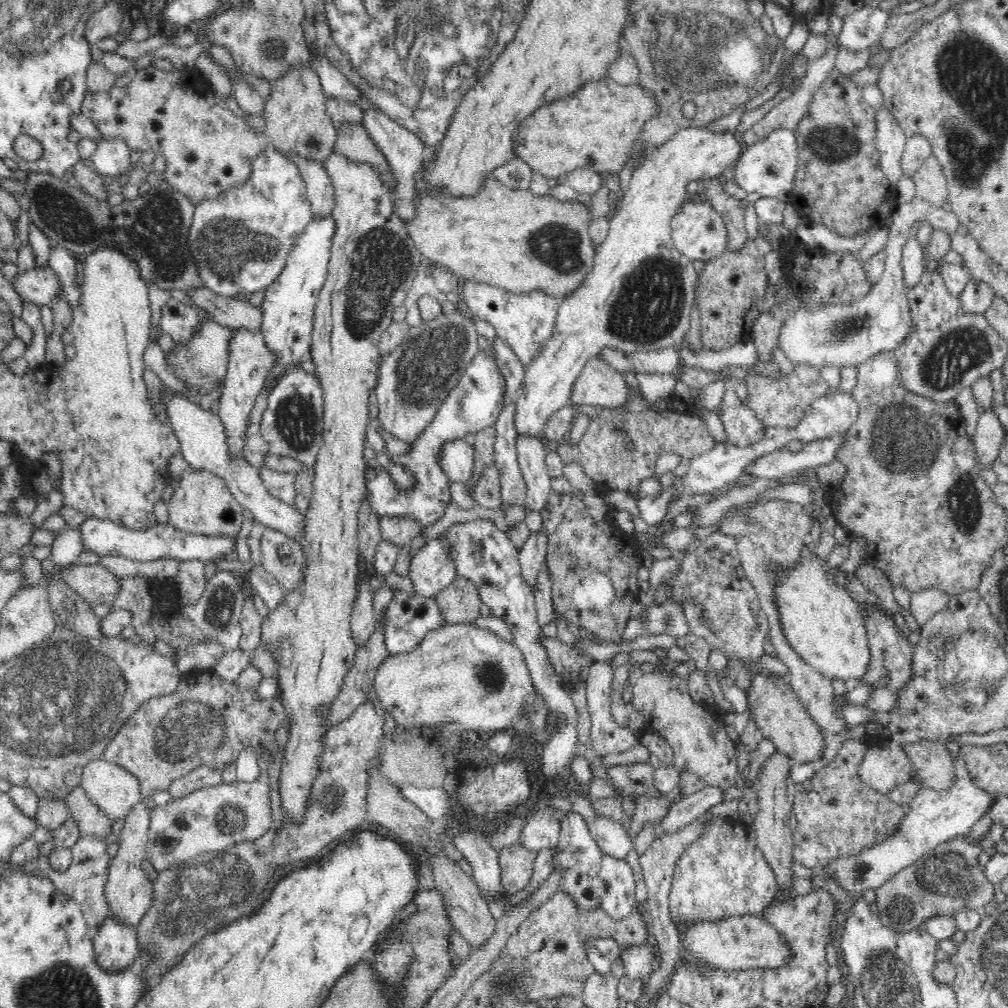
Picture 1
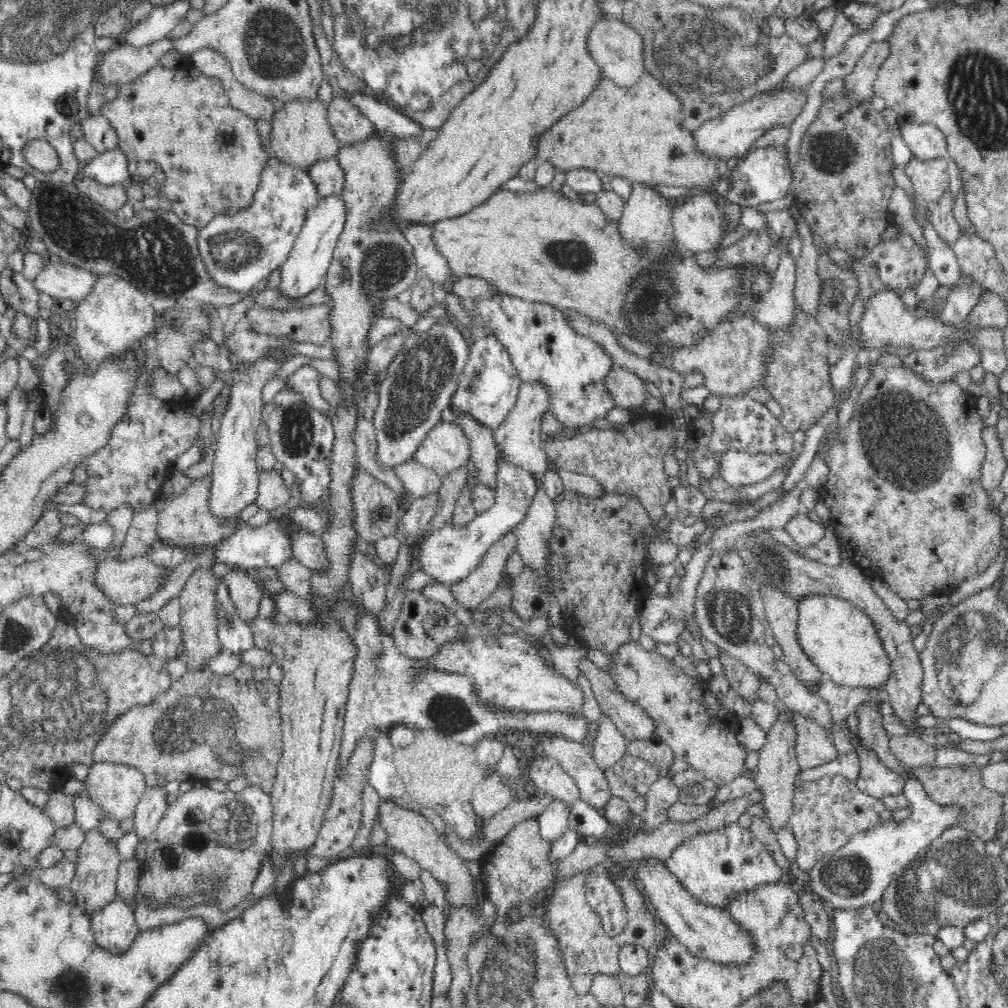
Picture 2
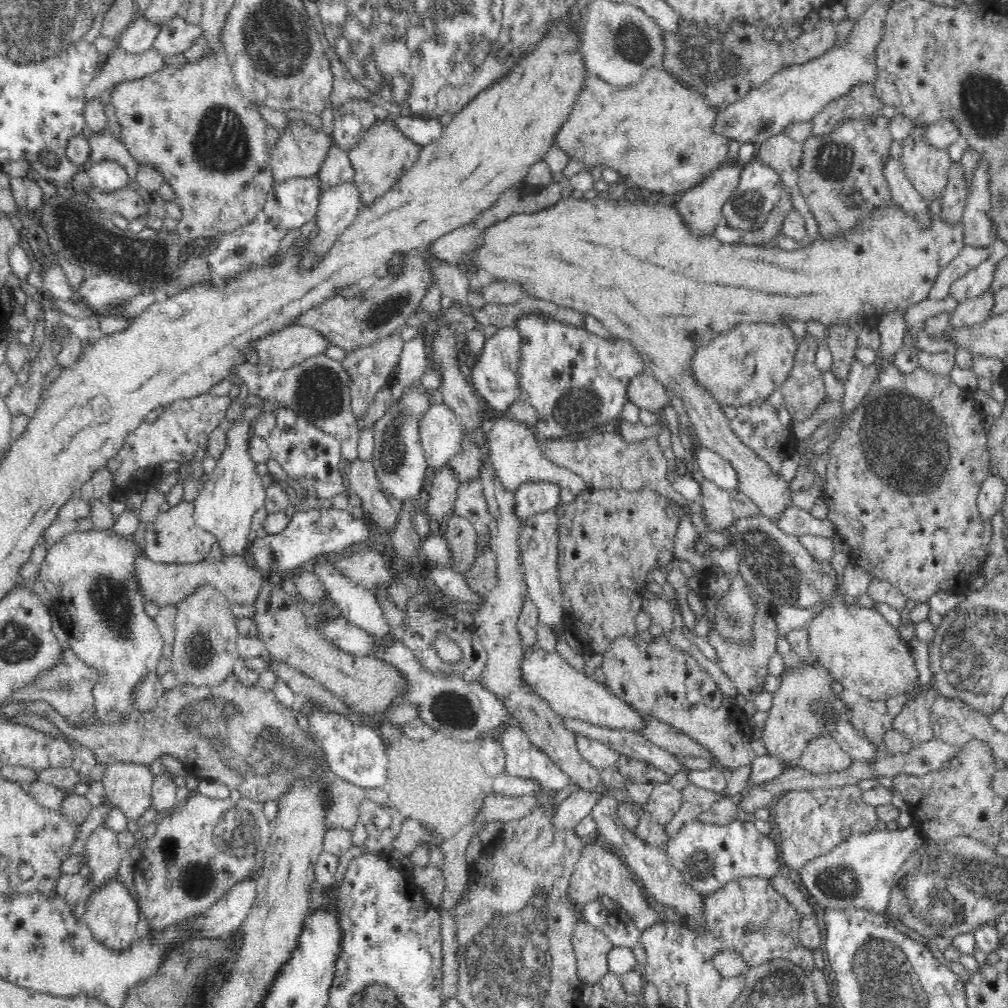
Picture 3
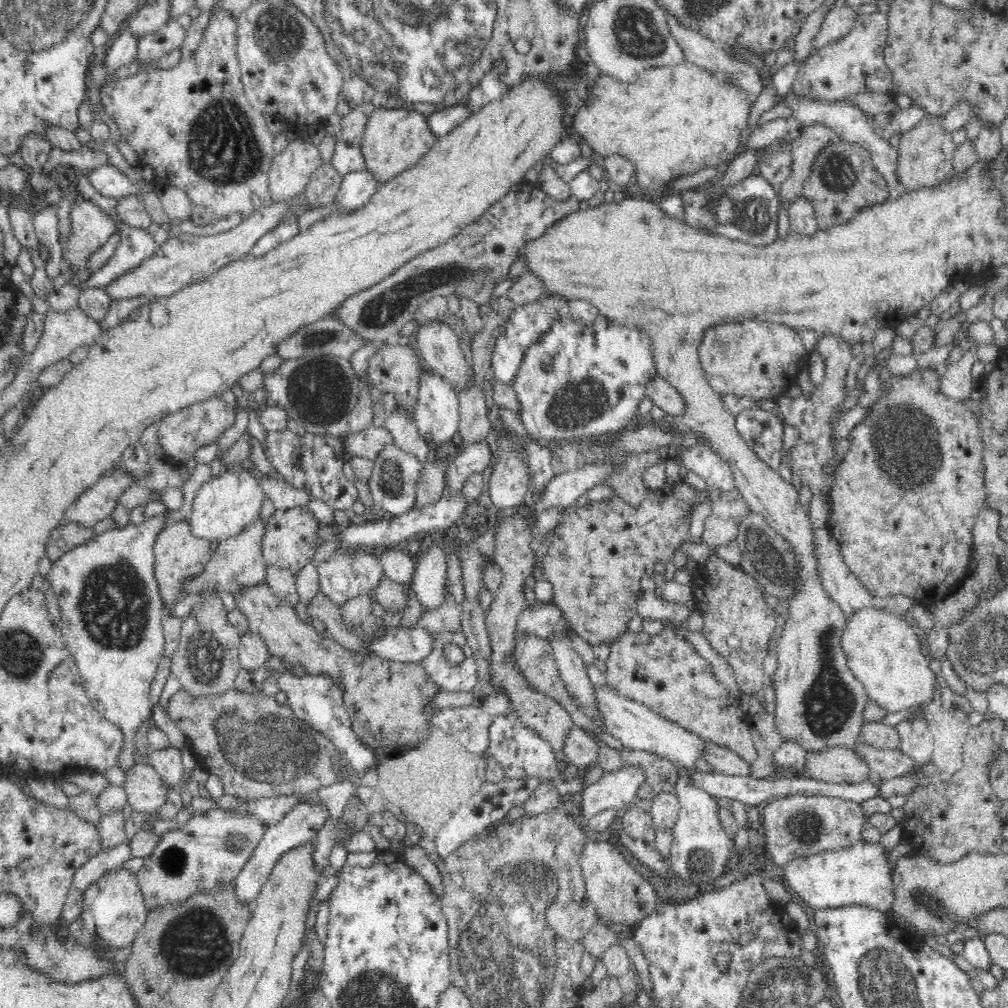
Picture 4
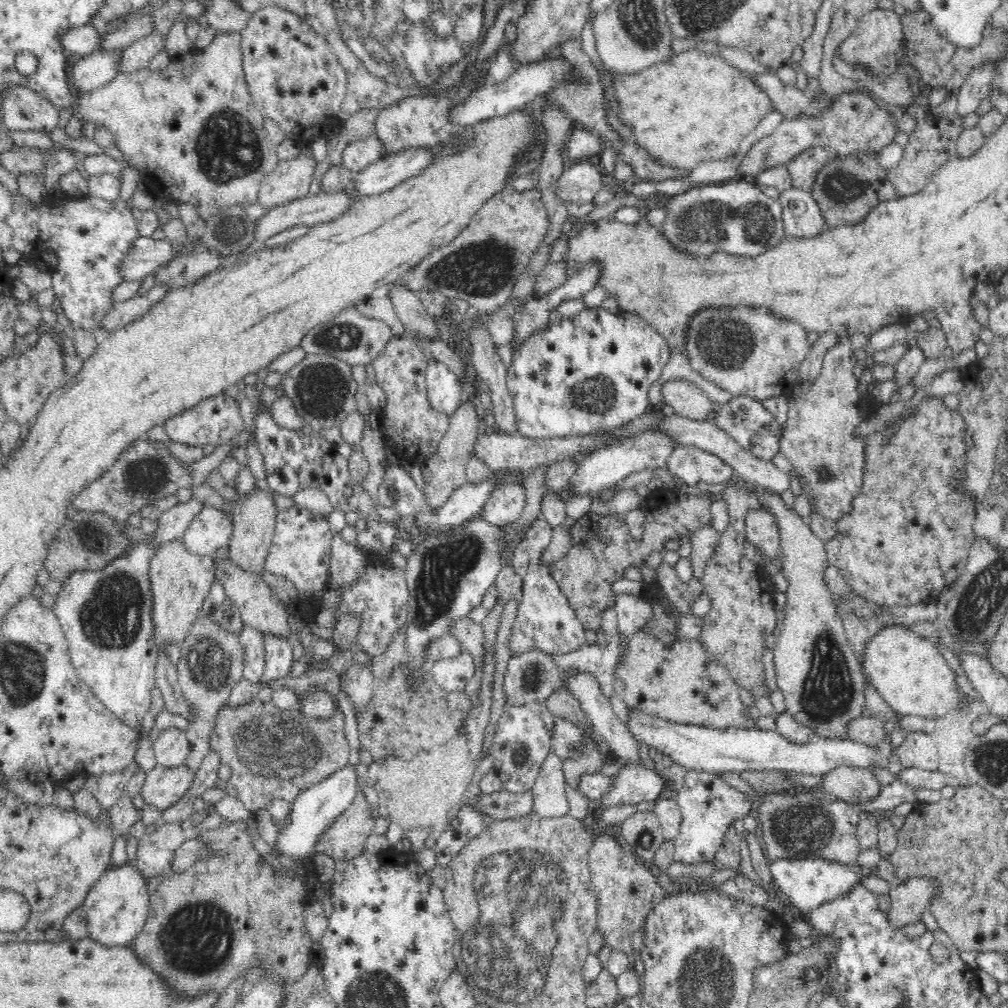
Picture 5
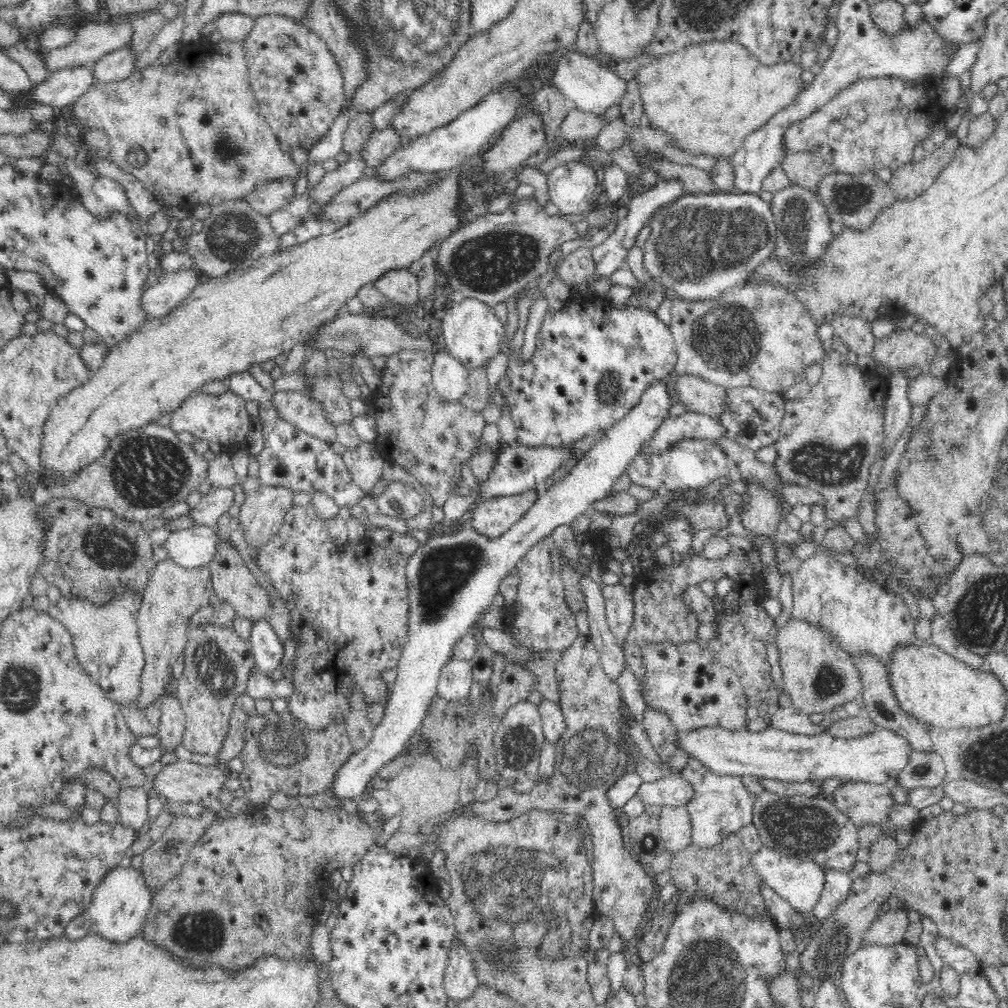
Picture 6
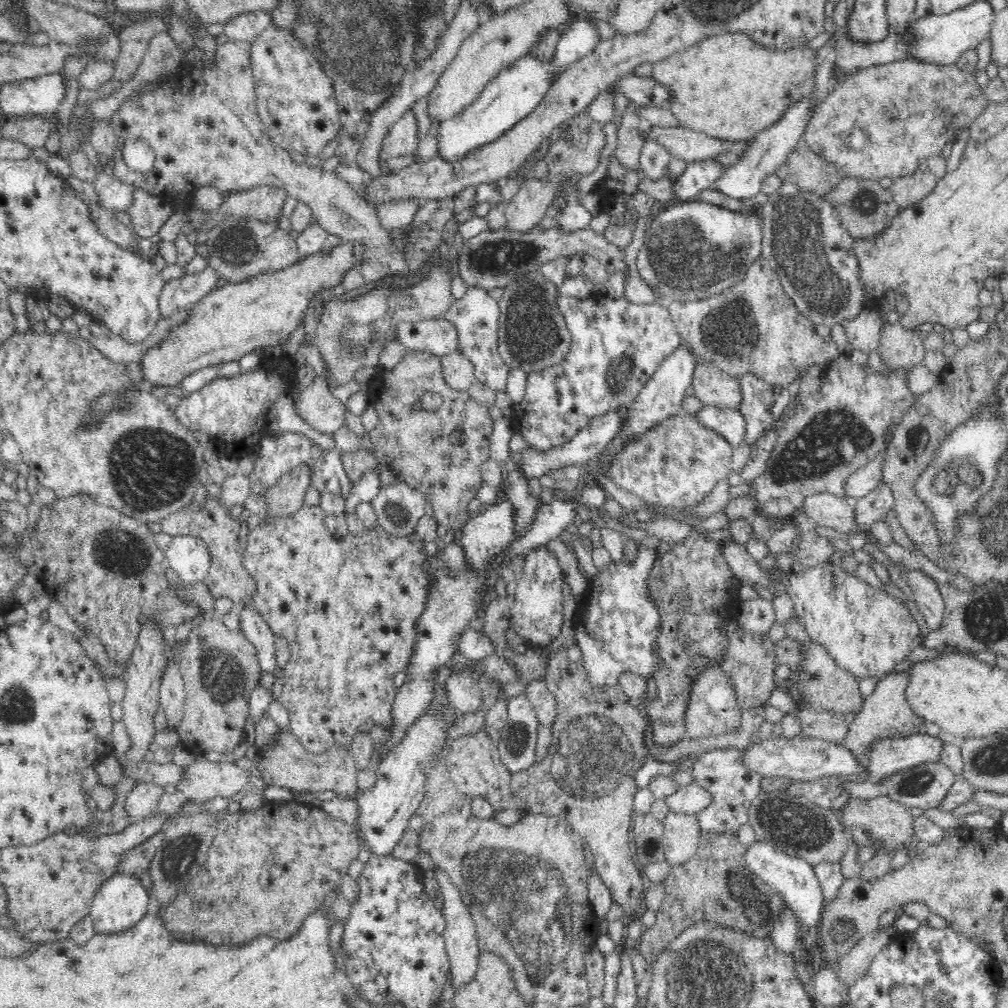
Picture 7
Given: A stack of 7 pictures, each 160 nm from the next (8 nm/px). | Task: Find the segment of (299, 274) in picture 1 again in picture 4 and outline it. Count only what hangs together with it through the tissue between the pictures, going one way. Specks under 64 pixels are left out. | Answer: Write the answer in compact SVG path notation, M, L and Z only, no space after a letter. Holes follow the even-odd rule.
M364 169L349 172L342 176L340 190L336 196L337 211L360 209L382 184L374 177L374 173Z

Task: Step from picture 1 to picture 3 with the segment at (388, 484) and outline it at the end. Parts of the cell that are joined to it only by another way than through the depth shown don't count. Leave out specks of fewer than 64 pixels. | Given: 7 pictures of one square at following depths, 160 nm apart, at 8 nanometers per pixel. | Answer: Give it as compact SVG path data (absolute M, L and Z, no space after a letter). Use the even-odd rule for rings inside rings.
M513 327L497 330L491 338L485 340L481 355L471 368L470 382L473 391L477 392L494 412L508 412L508 406L520 398L518 360L520 360L520 333Z

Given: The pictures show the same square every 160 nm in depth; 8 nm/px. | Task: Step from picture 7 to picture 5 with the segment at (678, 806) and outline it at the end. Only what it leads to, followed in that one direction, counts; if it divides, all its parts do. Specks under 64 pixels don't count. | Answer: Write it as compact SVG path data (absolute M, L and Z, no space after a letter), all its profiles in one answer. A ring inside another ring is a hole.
M641 743L639 746L641 760L638 763L626 763L614 776L615 784L607 791L602 806L608 808L621 804L640 804L647 801L652 805L662 798L667 790L667 782L650 765L650 748Z

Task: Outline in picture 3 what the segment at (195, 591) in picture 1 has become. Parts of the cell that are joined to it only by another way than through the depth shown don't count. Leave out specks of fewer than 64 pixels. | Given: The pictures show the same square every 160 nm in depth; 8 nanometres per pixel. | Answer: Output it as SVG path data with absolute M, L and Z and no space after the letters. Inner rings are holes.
M209 584L196 588L196 592L179 602L171 656L171 668L178 682L193 686L217 686L232 675L240 658L236 644L240 634L231 608L227 598Z

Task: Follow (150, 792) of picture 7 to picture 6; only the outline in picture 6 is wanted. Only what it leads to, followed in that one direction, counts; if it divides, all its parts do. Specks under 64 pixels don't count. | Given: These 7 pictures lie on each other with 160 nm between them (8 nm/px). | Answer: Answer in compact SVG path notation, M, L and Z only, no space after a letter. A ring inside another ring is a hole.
M140 785L122 787L116 804L119 812L118 822L134 830L142 830L148 821L149 794Z

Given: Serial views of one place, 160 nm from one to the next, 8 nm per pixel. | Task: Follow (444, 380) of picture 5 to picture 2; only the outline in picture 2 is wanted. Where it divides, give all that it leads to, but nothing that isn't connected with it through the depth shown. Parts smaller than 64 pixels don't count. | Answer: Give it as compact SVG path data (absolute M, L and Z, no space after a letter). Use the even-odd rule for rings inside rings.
M440 421L428 431L422 444L414 452L412 460L436 471L436 474L443 477L449 472L468 464L470 462L470 451L470 443L459 425L457 423Z

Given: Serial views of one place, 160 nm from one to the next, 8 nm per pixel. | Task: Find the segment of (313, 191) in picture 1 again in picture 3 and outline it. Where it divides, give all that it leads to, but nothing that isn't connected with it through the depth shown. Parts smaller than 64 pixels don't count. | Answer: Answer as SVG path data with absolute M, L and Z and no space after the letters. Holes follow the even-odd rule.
M332 144L324 162L322 162L322 166L320 166L320 170L318 170L317 176L328 187L352 182L354 167L352 167L348 152L338 148L336 144Z

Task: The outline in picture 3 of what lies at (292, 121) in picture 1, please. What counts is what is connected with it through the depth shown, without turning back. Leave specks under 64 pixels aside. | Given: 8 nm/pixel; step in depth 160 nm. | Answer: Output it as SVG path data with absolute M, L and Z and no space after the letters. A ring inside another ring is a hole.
M304 121L287 123L285 131L280 133L279 140L271 148L270 164L273 180L284 182L288 178L310 178L317 175L332 144L334 144L332 138L322 129L314 131Z

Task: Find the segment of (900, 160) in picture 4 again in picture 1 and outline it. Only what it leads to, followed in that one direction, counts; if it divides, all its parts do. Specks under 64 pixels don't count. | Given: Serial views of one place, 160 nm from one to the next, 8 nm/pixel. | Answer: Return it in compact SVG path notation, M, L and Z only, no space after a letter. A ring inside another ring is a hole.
M932 154L913 174L916 196L928 203L942 207L947 202L948 185L938 159Z

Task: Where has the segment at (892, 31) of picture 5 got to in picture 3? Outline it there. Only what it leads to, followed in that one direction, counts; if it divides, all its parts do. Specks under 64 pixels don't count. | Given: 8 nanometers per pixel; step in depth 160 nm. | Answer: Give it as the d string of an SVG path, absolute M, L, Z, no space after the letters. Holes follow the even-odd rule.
M872 16L858 17L842 46L833 47L804 64L790 65L778 71L758 88L749 90L740 100L720 109L714 122L714 133L741 144L754 142L758 146L767 138L782 133L793 122L813 119L826 104L841 98L854 86L873 85L878 74L877 45L881 42L883 31L880 20Z

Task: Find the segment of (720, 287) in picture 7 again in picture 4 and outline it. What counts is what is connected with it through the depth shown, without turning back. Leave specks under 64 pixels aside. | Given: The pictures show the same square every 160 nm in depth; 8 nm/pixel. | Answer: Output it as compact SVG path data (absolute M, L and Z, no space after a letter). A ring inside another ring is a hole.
M757 172L744 180L730 185L724 196L719 198L716 211L710 211L706 205L706 186L696 189L694 192L682 191L679 195L683 202L683 221L694 229L707 228L713 236L726 236L738 243L750 244L754 247L765 248L778 240L778 209L779 197L774 192L768 180Z

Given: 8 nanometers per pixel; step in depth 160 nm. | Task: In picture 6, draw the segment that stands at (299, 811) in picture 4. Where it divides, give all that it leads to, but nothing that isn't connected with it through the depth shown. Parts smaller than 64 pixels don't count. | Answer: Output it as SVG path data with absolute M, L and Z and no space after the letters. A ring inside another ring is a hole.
M666 377L655 382L644 394L640 404L633 406L621 421L616 421L596 444L589 448L589 451L582 459L569 467L570 472L560 482L552 486L540 489L534 504L528 512L517 523L514 523L509 530L506 530L498 539L486 539L483 534L475 531L475 528L463 529L461 527L448 528L447 531L433 536L426 544L422 544L416 552L407 560L406 577L408 577L408 636L404 648L396 666L397 676L395 683L390 688L389 698L384 710L384 718L376 730L374 730L372 741L359 752L355 752L350 759L336 772L333 784L327 789L337 802L349 799L356 799L367 792L371 779L387 763L397 758L405 751L406 744L420 730L425 721L429 706L438 697L438 678L442 668L453 658L454 644L462 636L470 631L472 624L481 620L486 609L492 607L494 595L498 594L498 586L502 579L514 569L522 560L524 554L530 551L538 542L551 536L556 526L571 524L572 520L580 514L590 513L591 505L597 500L602 500L611 490L616 480L625 473L631 460L640 453L644 442L652 440L654 432L660 428L662 422L667 420L670 410L670 392L668 392L668 380Z

